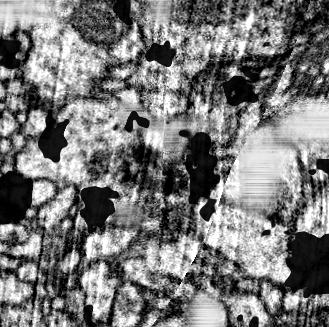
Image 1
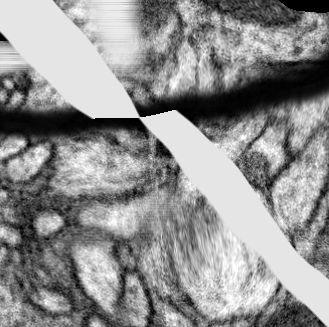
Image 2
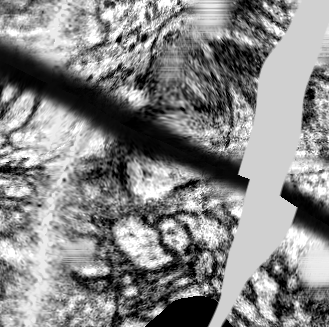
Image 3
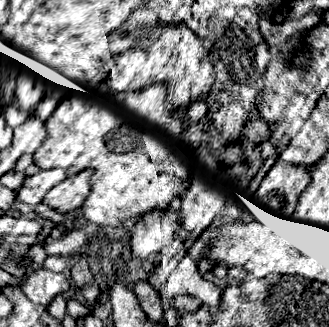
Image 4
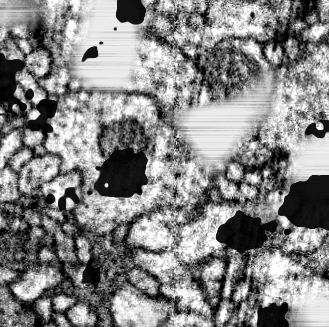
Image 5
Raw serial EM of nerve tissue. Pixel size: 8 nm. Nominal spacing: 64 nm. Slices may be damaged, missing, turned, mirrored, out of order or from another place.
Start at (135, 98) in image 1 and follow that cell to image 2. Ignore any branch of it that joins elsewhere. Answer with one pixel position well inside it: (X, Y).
(140, 94)

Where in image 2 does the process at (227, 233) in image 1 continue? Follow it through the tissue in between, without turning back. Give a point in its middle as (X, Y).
(226, 286)

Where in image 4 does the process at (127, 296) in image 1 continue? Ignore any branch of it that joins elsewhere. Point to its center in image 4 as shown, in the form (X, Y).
(148, 301)

